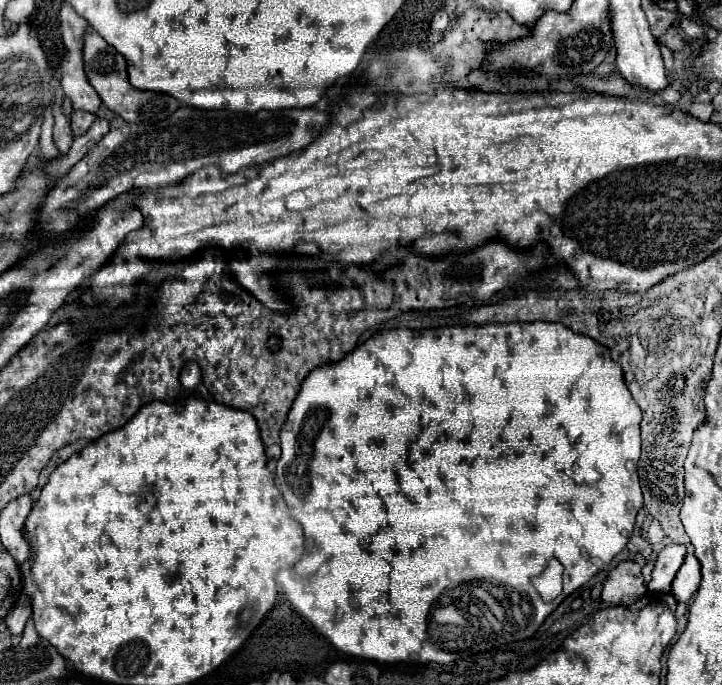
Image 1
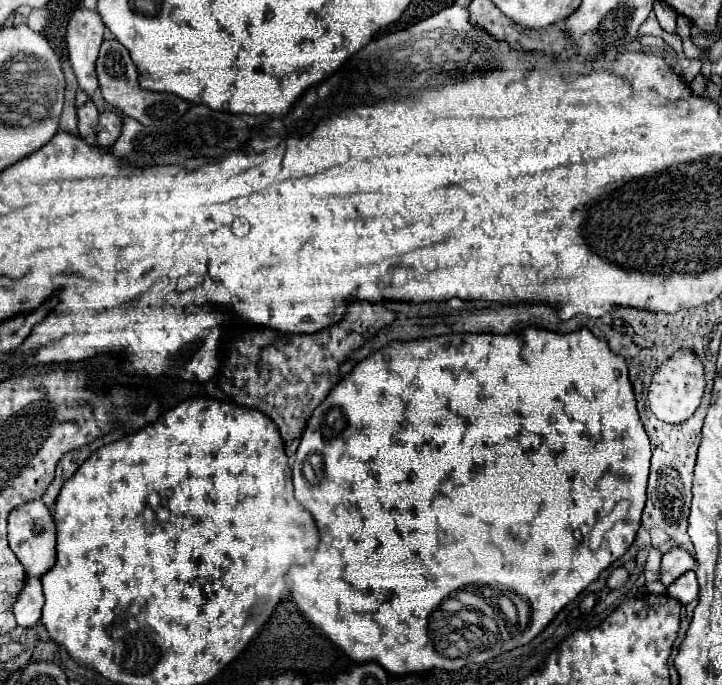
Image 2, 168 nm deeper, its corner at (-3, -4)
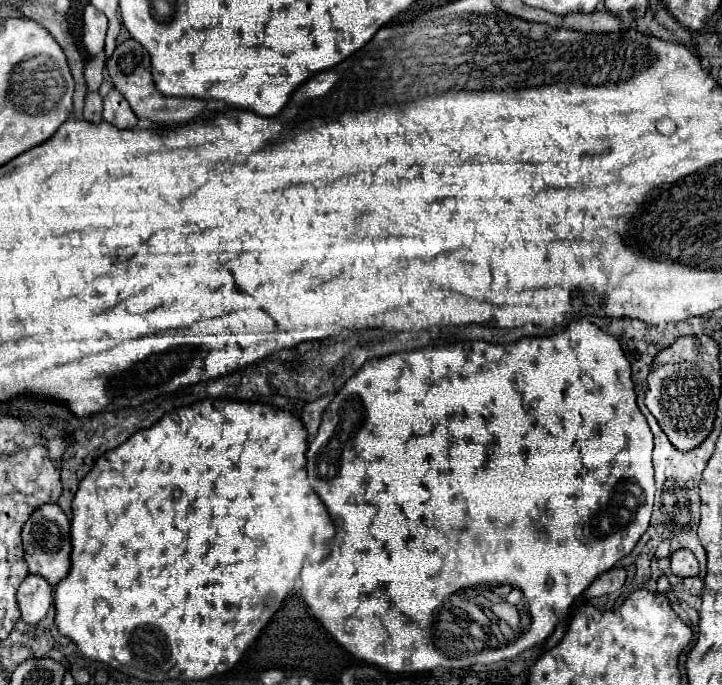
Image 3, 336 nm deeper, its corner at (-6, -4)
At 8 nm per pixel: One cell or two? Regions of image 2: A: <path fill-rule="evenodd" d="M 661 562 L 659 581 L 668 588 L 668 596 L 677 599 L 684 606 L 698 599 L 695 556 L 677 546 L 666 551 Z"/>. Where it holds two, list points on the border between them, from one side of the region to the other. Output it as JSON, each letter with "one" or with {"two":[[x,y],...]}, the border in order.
{"A":{"two":[[694,570],[687,570],[667,587]]}}

